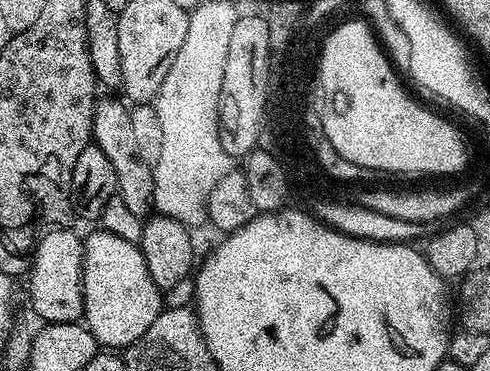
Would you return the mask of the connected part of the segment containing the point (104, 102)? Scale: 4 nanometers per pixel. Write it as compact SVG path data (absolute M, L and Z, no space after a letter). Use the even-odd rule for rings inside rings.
M101 97L92 110L92 142L102 152L106 152L106 160L114 164L114 172L118 183L118 197L126 200L130 212L143 219L153 209L152 193L156 185L152 179L152 166L136 158L136 126L132 123L132 114L123 101L116 98Z

